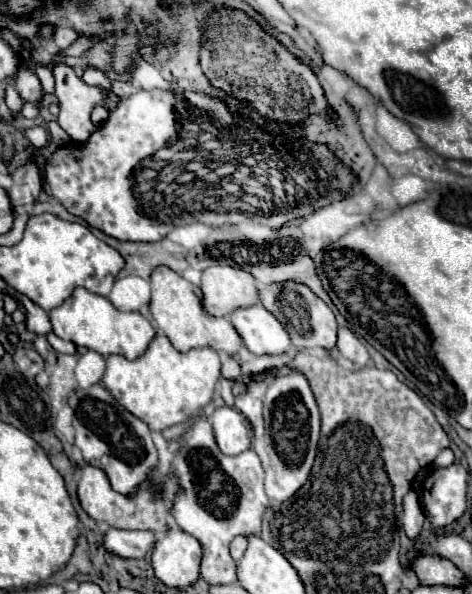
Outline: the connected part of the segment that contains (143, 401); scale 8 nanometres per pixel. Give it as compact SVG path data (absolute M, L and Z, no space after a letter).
M158 334L138 360L108 356L102 384L128 412L144 420L154 432L162 432L170 426L188 422L196 410L206 406L212 400L218 378L220 356L212 348L194 348L182 354L166 336Z

